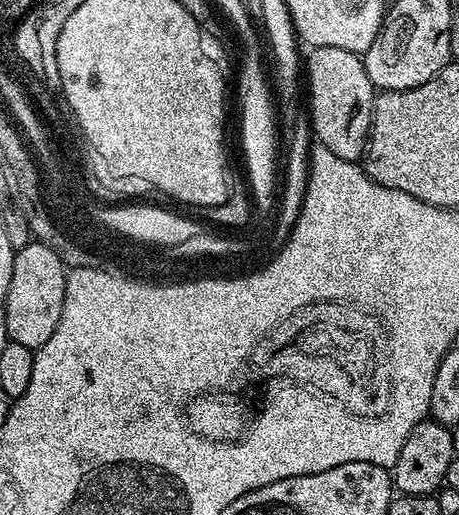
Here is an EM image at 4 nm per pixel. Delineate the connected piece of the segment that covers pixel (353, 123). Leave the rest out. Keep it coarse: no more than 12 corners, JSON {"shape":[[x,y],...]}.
{"shape":[[313,48],[313,138],[361,160],[376,94],[363,56]]}

